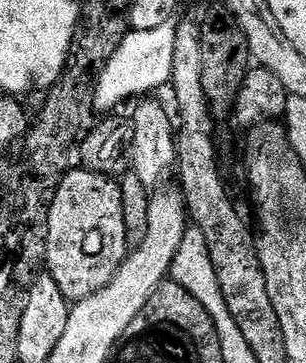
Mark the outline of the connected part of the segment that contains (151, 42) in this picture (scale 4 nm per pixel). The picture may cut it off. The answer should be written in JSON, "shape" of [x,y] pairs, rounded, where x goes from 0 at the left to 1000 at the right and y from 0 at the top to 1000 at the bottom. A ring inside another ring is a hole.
{"shape":[[[565,63],[418,88],[389,135],[314,204],[310,231],[301,237],[307,303],[369,300],[431,267],[497,259],[487,253],[523,234],[549,237],[565,220],[582,88],[582,72]]]}

